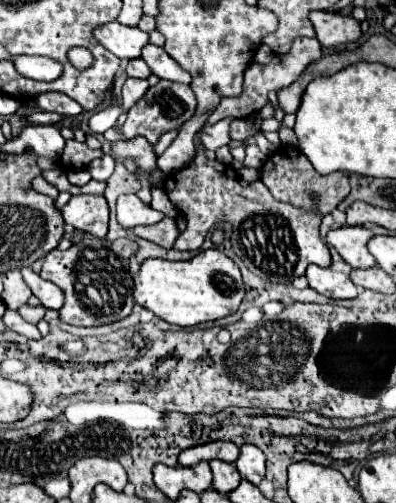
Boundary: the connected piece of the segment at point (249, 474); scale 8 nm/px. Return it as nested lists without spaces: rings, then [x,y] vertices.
[[[245,443],[241,445],[241,453],[235,467],[253,485],[259,485],[259,481],[265,477],[265,455],[261,449]]]

